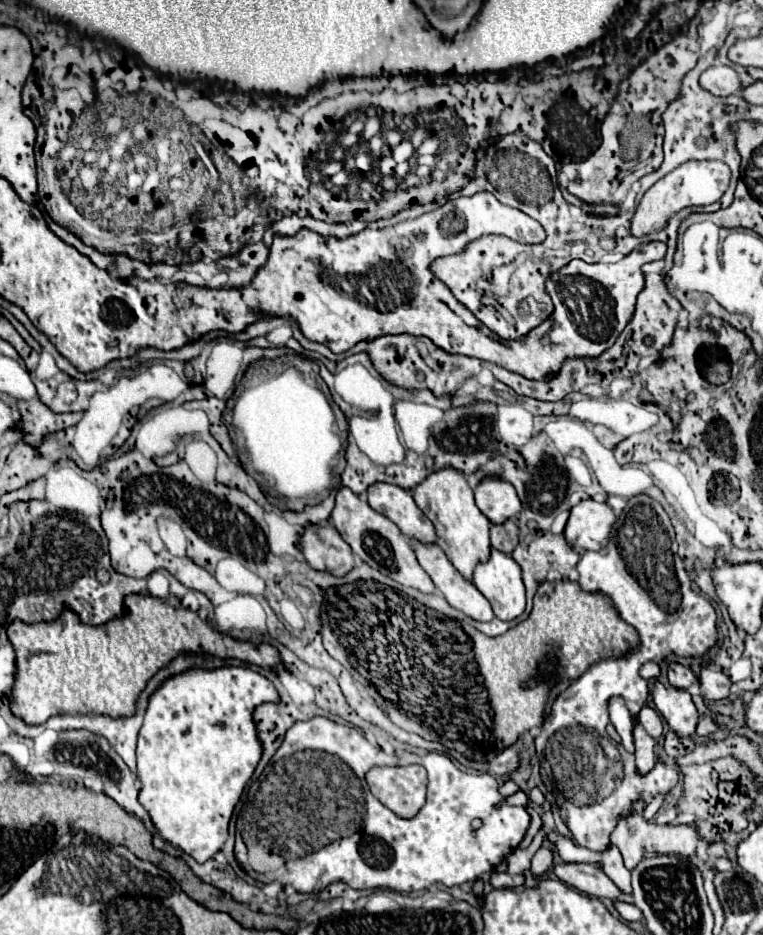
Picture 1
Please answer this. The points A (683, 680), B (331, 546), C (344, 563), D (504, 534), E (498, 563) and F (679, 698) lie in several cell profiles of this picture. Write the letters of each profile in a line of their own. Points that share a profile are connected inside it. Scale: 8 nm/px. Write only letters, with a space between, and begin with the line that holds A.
A
B C
D
E
F

